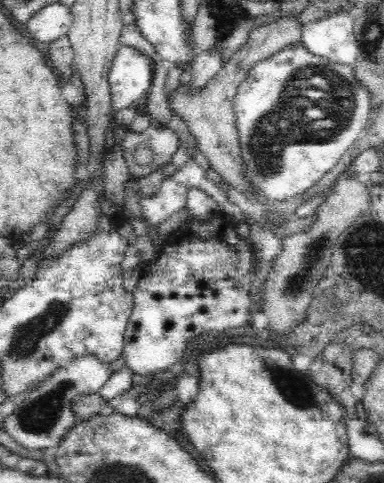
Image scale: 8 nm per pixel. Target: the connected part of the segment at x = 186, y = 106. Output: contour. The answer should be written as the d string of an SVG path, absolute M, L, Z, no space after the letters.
M293 17L255 27L248 32L245 43L231 54L219 69L219 72L211 76L211 79L207 80L205 84L202 86L179 85L172 92L166 94L167 104L172 113L178 115L186 124L190 136L195 137L196 148L205 155L211 168L223 176L223 179L233 188L245 193L248 197L248 186L244 182L243 175L245 162L241 159L241 151L239 151L238 132L232 102L239 84L245 80L249 70L257 62L267 60L276 52L287 48L289 44L300 42L299 34L301 32L301 23L297 23L297 19L293 19Z

